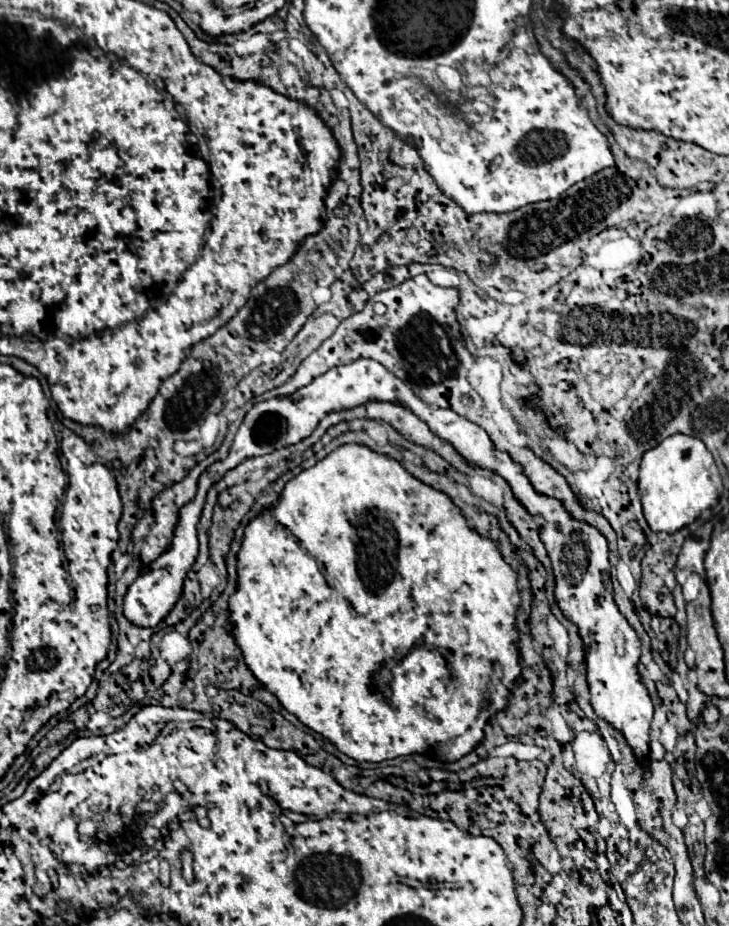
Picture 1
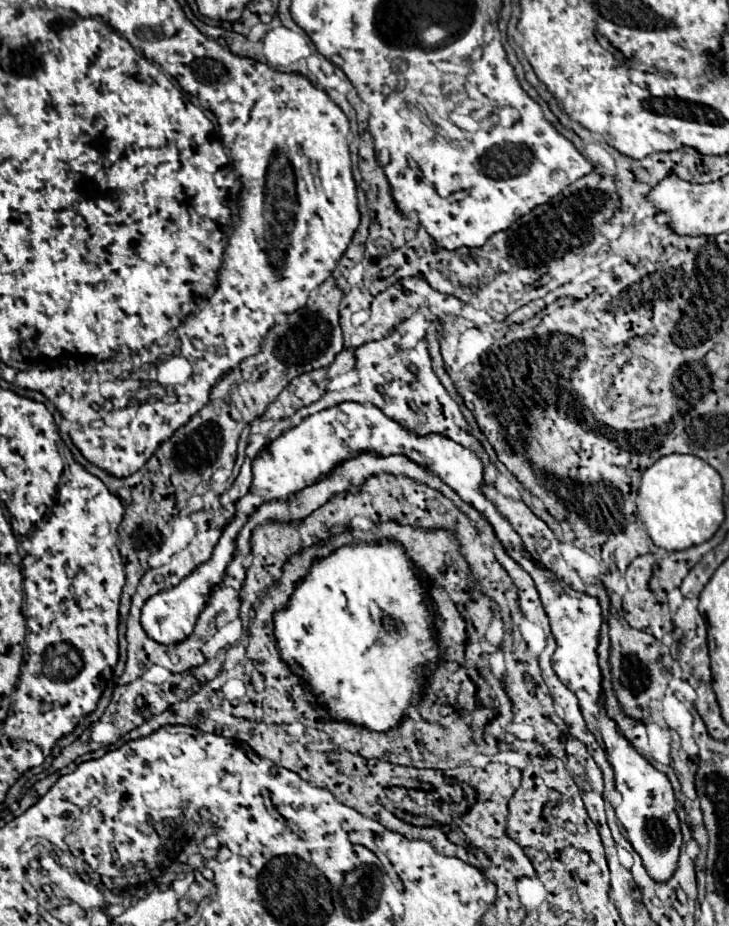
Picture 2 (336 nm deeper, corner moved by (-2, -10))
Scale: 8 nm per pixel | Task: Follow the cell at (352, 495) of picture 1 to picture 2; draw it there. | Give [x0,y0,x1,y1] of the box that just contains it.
[275,542,443,730]

